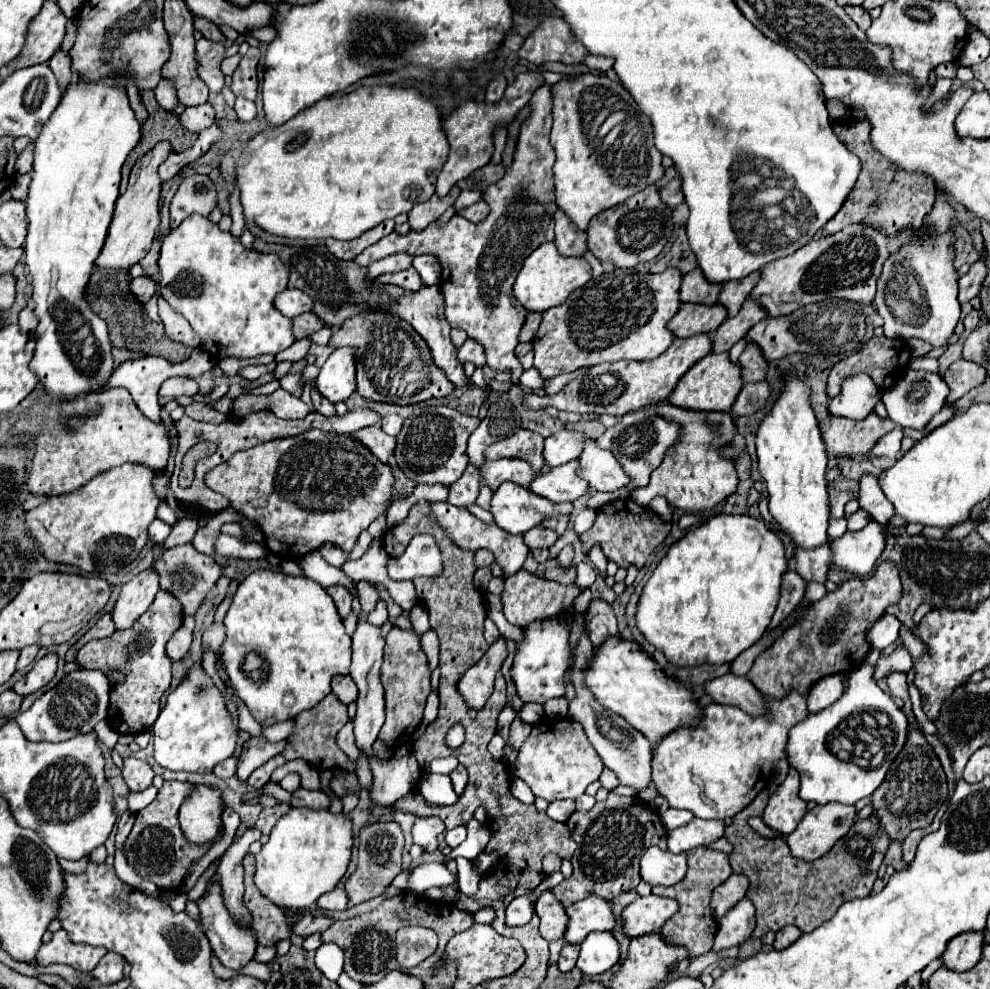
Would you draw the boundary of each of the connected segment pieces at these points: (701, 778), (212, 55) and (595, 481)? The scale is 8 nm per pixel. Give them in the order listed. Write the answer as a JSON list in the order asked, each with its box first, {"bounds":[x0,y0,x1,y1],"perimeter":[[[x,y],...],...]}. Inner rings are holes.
[{"bounds":[653,689,809,819],"perimeter":[[[791,689],[785,697],[775,699],[763,695],[765,711],[763,715],[749,715],[747,711],[735,705],[711,703],[703,707],[697,725],[679,727],[671,731],[653,751],[653,783],[663,797],[667,797],[669,805],[675,809],[693,811],[695,817],[701,819],[731,819],[739,811],[743,811],[753,797],[767,785],[773,777],[775,763],[787,759],[787,737],[791,727],[803,721],[809,715],[807,695],[801,695],[797,689]]]},{"bounds":[197,39,225,93],"perimeter":[[[199,39],[197,41],[197,59],[199,59],[199,75],[207,83],[211,93],[221,93],[223,89],[223,71],[221,61],[225,59],[225,45],[219,41]]]},{"bounds":[579,439,631,491],"perimeter":[[[593,439],[585,443],[579,455],[579,475],[589,481],[595,491],[615,491],[631,483],[631,477],[627,477],[613,453],[599,449]]]}]

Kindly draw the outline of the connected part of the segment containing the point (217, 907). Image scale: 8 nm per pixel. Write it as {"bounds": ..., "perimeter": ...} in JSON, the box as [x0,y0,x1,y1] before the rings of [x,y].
{"bounds":[197,883,257,971],"perimeter":[[[211,883],[209,889],[207,889],[209,895],[203,895],[197,905],[199,905],[199,911],[201,911],[201,927],[215,951],[215,955],[219,957],[219,961],[227,967],[227,969],[233,969],[233,971],[239,971],[243,969],[253,957],[255,957],[255,947],[257,947],[257,939],[253,935],[251,929],[241,929],[235,925],[235,921],[231,919],[229,911],[225,909],[223,905],[223,899],[221,899],[221,887],[219,883]]]}

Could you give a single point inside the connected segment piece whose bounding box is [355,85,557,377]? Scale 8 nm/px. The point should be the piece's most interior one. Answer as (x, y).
(480, 261)

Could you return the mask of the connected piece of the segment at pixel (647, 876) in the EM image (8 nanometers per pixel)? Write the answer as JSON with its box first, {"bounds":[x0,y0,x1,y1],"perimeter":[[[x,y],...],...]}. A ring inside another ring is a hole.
{"bounds":[641,847,687,885],"perimeter":[[[659,847],[647,849],[641,859],[641,879],[649,885],[675,885],[685,877],[687,853],[671,853]]]}

